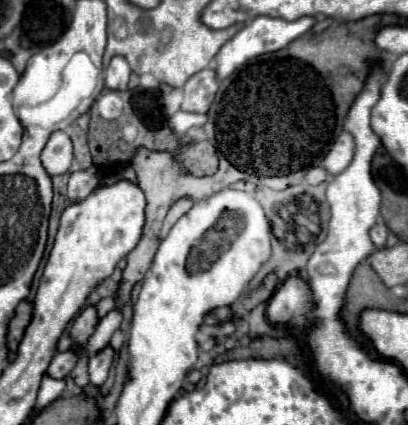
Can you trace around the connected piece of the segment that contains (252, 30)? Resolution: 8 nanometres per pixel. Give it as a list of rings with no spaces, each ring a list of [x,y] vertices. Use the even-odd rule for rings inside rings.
[[[258,16],[254,18],[250,24],[246,24],[230,42],[226,42],[226,46],[222,46],[222,50],[216,54],[214,62],[216,62],[216,76],[218,80],[226,80],[238,66],[242,66],[244,62],[268,54],[268,52],[276,52],[284,46],[288,46],[292,40],[300,38],[302,34],[306,34],[314,24],[314,18],[300,18],[296,22],[286,22],[284,18],[272,18],[272,16]]]

